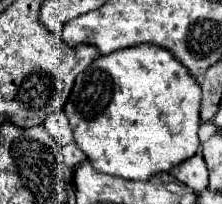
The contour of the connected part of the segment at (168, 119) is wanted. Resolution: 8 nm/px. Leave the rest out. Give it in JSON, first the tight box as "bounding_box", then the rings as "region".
{"bounding_box":[63,44,201,180],"region":[[[139,44],[111,52],[111,56],[99,56],[89,68],[85,68],[71,90],[71,96],[63,108],[73,128],[75,144],[85,152],[87,160],[103,174],[149,180],[159,172],[169,172],[175,164],[195,156],[199,148],[199,100],[201,86],[167,50],[159,46]]]}

